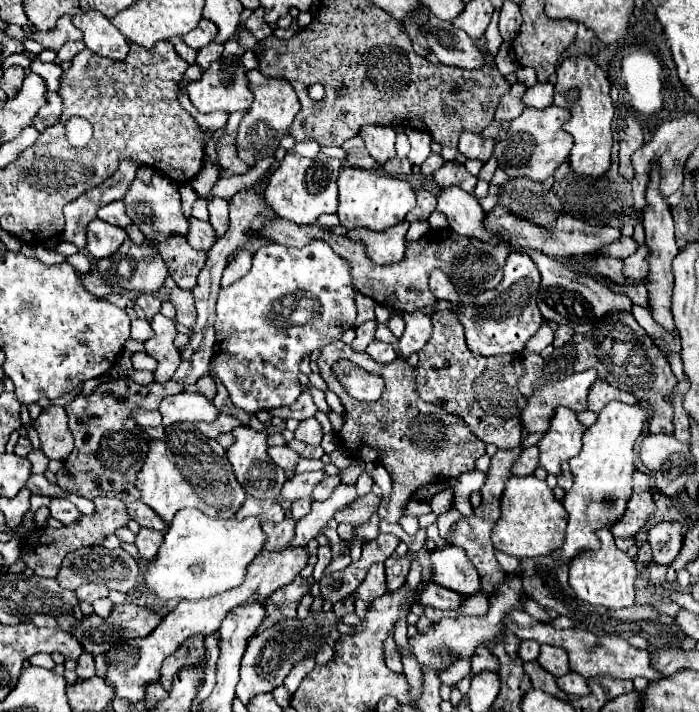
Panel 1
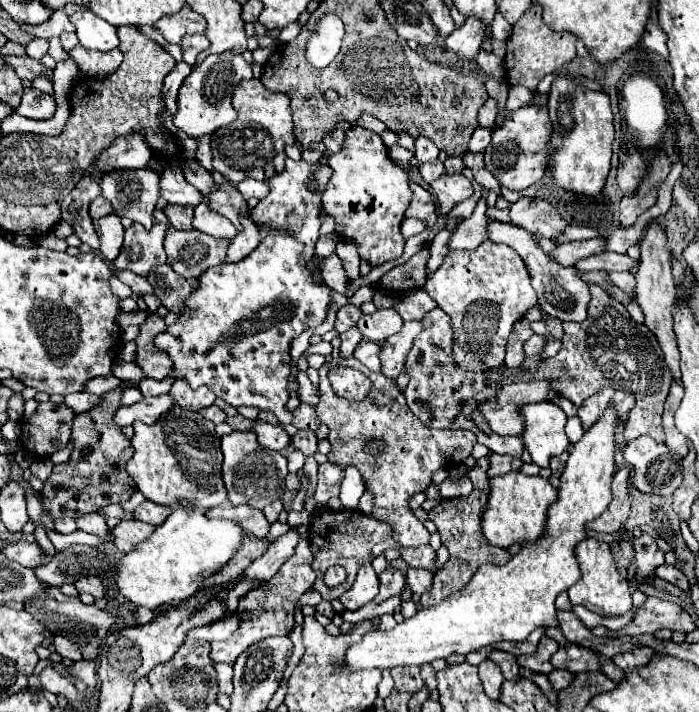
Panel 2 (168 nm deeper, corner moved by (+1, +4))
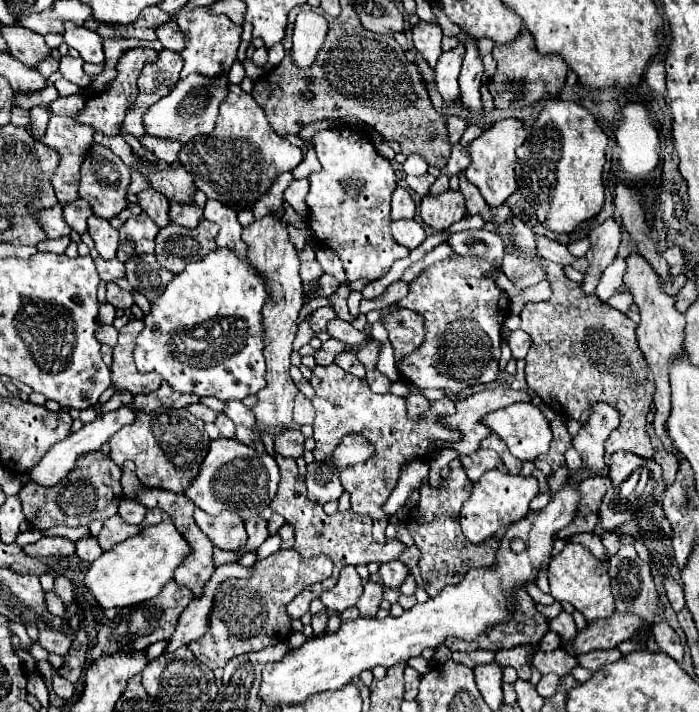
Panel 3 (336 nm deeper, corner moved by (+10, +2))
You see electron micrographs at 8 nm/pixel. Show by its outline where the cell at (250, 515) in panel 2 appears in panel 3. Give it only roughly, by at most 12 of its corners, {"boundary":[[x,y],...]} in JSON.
{"boundary":[[196,507],[194,519],[214,547],[240,551],[244,521],[232,511],[212,517]]}

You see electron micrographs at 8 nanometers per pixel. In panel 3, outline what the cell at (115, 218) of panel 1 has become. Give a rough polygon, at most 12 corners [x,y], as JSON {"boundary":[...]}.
{"boundary":[[76,199],[64,207],[64,221],[72,231],[84,235],[88,217],[90,203]]}

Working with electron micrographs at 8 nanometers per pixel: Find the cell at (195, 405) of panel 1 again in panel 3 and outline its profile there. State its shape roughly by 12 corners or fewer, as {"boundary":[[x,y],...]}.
{"boundary":[[134,405],[98,415],[58,441],[30,479],[58,483],[82,453],[98,451],[124,425],[136,421]]}

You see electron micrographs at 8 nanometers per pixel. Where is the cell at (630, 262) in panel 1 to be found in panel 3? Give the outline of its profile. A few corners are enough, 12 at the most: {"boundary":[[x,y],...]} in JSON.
{"boundary":[[536,237],[538,253],[562,267],[576,257],[546,237]]}

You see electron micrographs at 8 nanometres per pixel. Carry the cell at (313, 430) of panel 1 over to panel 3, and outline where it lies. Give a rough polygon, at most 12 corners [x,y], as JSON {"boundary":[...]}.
{"boundary":[[298,393],[294,401],[294,423],[314,423],[310,399]]}

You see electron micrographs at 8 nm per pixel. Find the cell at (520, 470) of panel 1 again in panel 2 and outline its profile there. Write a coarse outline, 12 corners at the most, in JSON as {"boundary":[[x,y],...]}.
{"boundary":[[489,453],[487,475],[519,471],[523,461],[511,455]]}

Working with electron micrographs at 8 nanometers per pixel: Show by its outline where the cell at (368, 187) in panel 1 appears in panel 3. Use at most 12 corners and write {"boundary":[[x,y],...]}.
{"boundary":[[316,133],[308,225],[350,281],[410,253],[396,175],[368,137]]}

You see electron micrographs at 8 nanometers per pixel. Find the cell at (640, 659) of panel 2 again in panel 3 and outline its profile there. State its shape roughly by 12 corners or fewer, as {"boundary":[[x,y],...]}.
{"boundary":[[590,651],[578,663],[590,671],[622,659],[622,651]]}

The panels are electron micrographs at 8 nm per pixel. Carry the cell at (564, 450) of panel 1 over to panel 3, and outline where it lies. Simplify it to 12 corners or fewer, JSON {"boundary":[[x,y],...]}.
{"boundary":[[530,403],[482,419],[520,461],[550,449],[550,421]]}

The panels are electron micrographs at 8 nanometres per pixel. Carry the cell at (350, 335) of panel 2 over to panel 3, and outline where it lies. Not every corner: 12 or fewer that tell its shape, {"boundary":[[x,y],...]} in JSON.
{"boundary":[[340,339],[322,343],[316,355],[318,365],[334,363],[334,357],[346,349]]}

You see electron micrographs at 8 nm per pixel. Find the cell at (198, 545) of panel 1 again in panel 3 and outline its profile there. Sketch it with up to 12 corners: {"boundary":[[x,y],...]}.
{"boundary":[[172,521],[104,551],[84,583],[104,609],[160,595],[192,547]]}

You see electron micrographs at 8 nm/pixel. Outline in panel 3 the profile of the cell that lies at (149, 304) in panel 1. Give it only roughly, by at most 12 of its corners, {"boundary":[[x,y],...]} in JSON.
{"boundary":[[98,257],[96,267],[102,281],[126,279],[126,267],[116,257]]}

